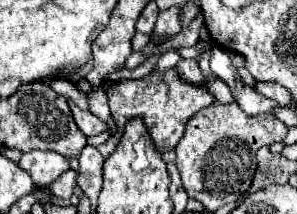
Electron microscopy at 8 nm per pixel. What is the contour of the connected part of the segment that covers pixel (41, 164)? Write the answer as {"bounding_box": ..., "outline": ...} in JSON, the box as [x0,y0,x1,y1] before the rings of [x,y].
{"bounding_box":[19,151,69,187],"outline":[[[29,151],[19,159],[19,167],[25,169],[37,187],[47,187],[61,173],[69,171],[69,159],[55,151]]]}

